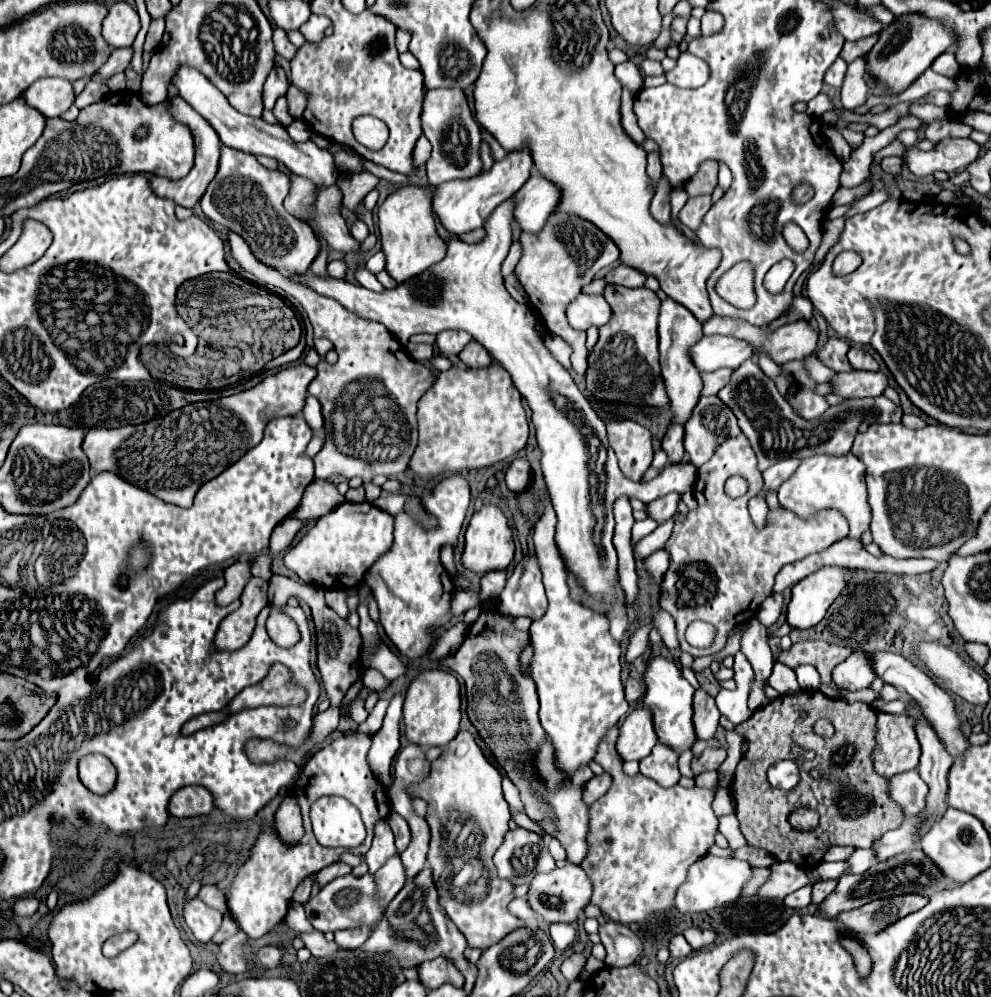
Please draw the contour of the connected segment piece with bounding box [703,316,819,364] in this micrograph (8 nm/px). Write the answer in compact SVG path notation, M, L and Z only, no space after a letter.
M711 316L705 324L703 324L703 334L723 334L723 336L733 336L733 338L743 338L743 340L751 340L751 344L755 344L755 348L763 348L777 364L789 362L789 360L801 360L805 356L811 356L817 348L817 336L819 332L805 320L797 320L791 324L781 326L777 332L773 334L765 334L761 328L751 326L751 324L743 324L741 320L727 320L721 316Z

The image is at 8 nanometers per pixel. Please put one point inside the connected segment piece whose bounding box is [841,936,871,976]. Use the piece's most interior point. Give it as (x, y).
(854, 946)

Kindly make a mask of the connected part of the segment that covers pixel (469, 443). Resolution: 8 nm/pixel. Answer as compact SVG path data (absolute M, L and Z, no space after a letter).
M497 364L487 368L453 366L447 372L439 372L435 384L419 400L417 418L419 418L419 446L411 456L409 470L421 480L433 480L445 474L461 474L463 470L479 470L493 466L495 462L501 462L523 450L529 438L529 424L521 404L521 394L513 386L511 376Z

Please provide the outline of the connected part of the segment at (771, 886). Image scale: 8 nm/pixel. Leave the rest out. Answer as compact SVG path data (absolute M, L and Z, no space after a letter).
M775 862L771 866L771 878L767 880L767 884L759 890L759 896L763 898L779 898L783 900L787 894L803 888L803 886L813 886L817 882L821 882L823 878L817 878L815 882L803 872L803 868L799 868L797 864L791 862Z

